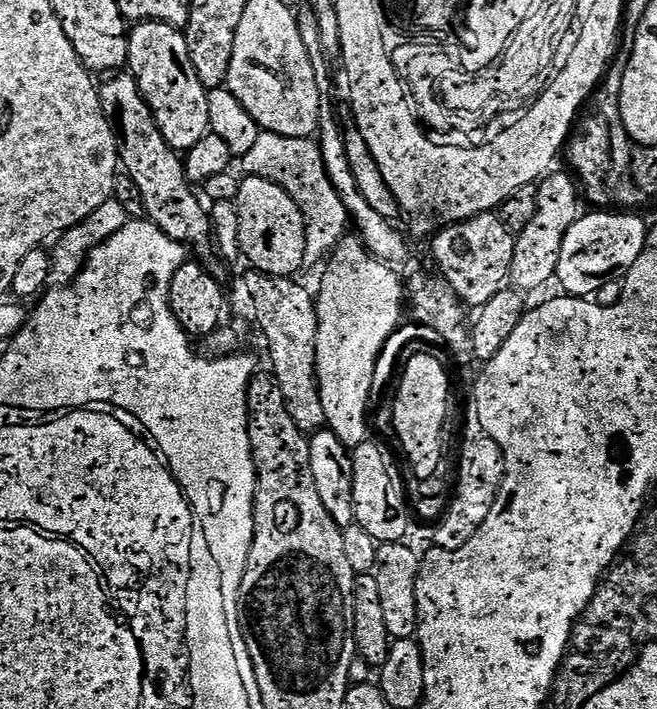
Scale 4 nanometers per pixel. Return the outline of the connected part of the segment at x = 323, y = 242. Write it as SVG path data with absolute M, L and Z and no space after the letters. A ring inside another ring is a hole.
M261 131L254 144L242 156L242 172L244 176L258 176L265 182L272 181L284 188L299 204L306 221L306 230L317 238L312 252L328 254L346 235L344 227L350 223L350 215L337 185L332 185L324 169L324 156L314 141L312 138L295 140L277 136L274 132Z

